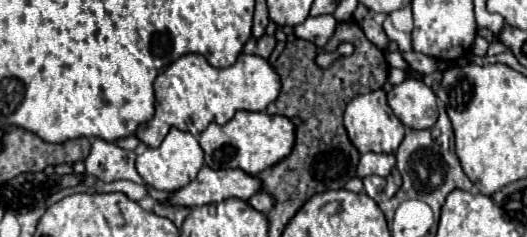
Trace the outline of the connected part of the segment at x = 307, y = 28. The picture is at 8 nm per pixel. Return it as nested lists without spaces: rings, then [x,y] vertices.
[[[317,16],[317,18],[307,18],[303,24],[295,26],[295,34],[321,48],[335,34],[335,28],[337,20],[333,16]]]

